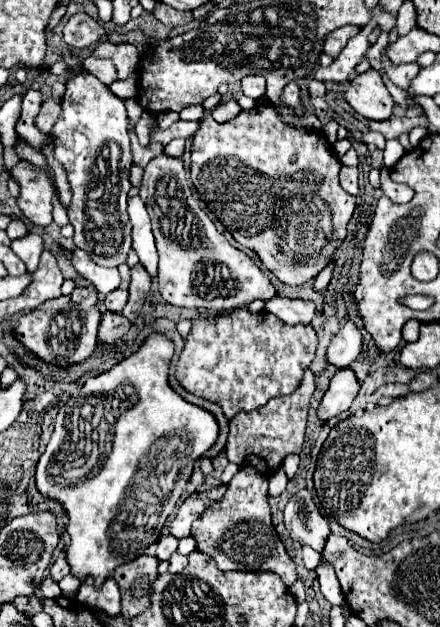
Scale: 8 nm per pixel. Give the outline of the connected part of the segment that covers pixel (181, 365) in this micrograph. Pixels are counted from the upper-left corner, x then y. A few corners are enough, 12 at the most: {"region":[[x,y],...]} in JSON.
{"region":[[241,306],[177,362],[231,420],[299,388],[317,336]]}

